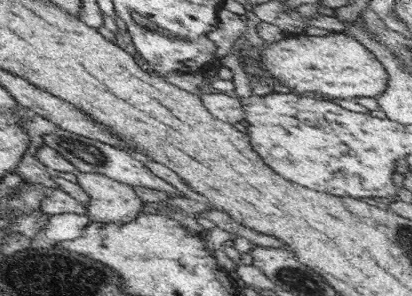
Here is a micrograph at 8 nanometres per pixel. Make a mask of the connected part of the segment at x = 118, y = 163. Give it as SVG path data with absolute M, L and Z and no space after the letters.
M62 129L52 130L52 132L43 136L43 144L53 148L61 154L74 168L77 168L79 172L84 174L100 174L114 180L114 182L120 182L120 184L126 184L126 186L144 187L150 188L150 190L160 190L162 194L166 194L167 197L182 196L179 190L174 189L171 184L166 183L164 180L154 176L152 172L140 163L140 161L131 158L126 152L116 149L116 147L102 144L97 140L91 138L84 138Z

